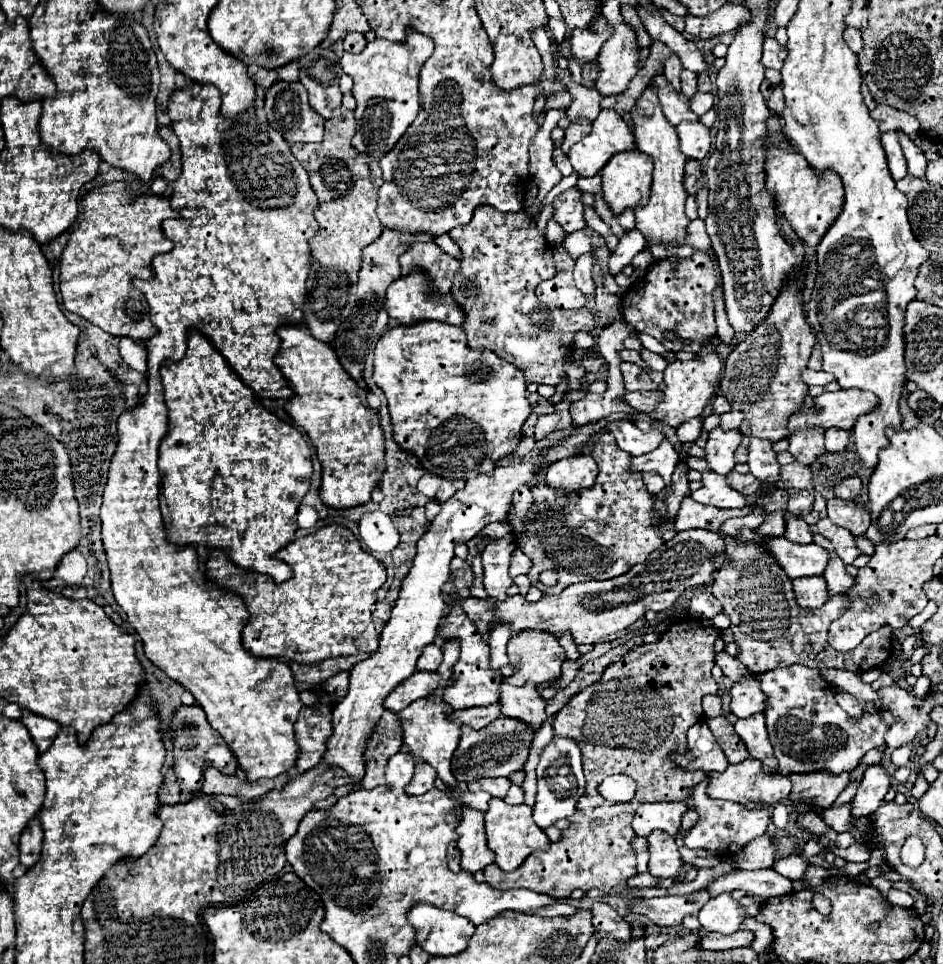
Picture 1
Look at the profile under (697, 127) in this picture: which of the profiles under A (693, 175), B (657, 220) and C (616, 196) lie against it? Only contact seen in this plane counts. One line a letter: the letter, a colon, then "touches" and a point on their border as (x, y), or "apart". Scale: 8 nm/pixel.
A: touches (694, 158)
B: touches (678, 143)
C: apart

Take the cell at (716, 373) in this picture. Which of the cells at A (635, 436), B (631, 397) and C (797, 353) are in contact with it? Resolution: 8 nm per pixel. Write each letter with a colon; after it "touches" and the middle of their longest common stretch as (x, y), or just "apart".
A: touches (637, 424)
B: touches (658, 403)
C: touches (722, 376)

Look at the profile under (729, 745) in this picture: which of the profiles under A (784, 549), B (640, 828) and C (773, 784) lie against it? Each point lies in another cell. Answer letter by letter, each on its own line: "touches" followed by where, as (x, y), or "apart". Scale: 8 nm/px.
A: apart
B: apart
C: touches (739, 760)

